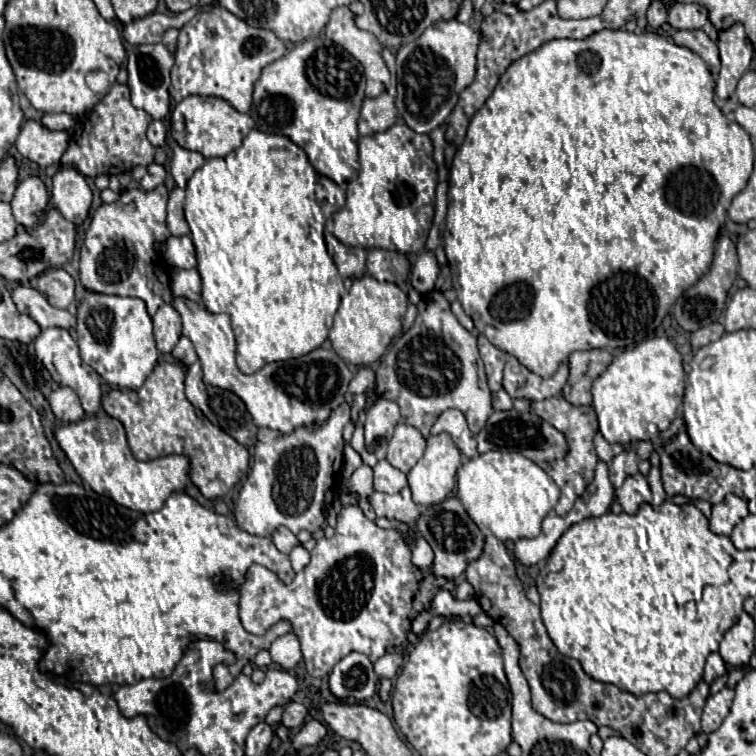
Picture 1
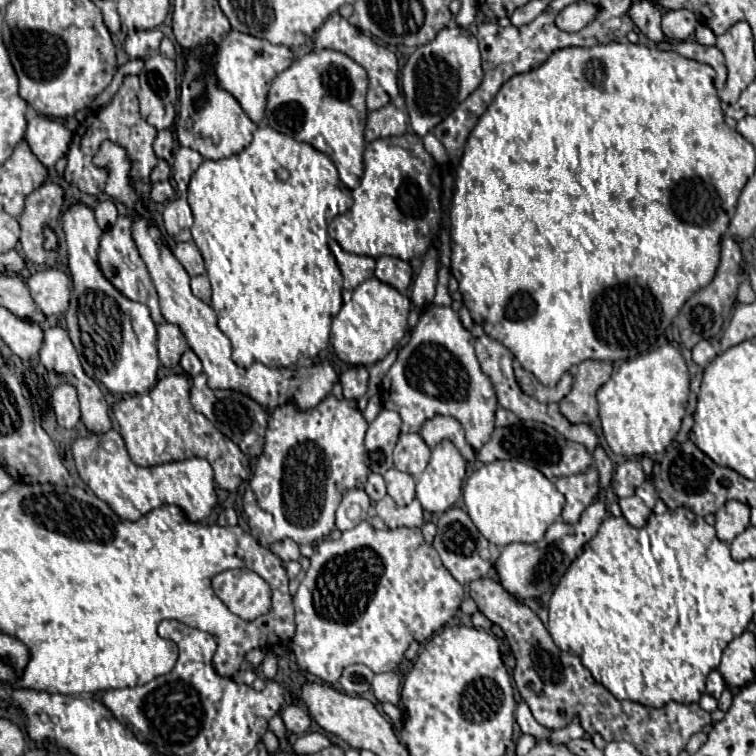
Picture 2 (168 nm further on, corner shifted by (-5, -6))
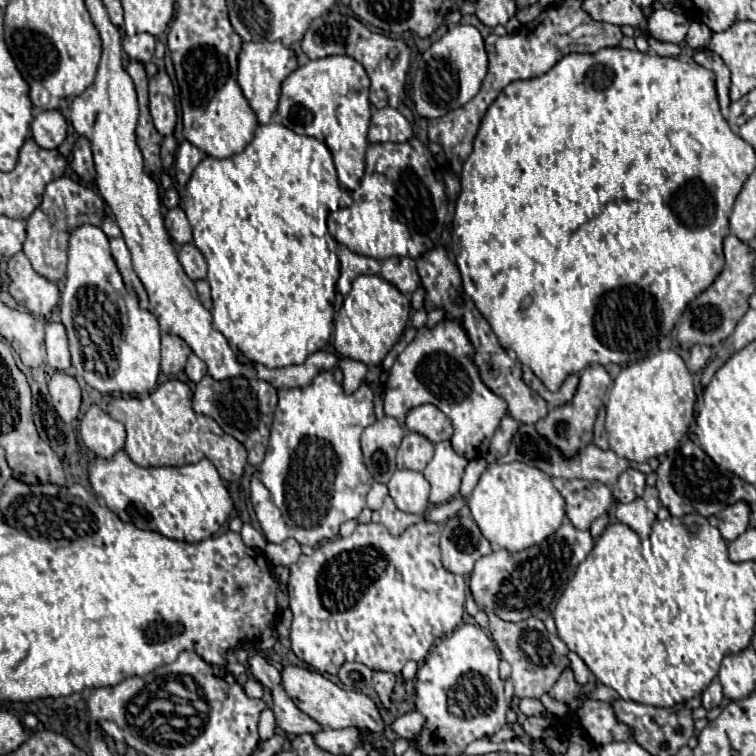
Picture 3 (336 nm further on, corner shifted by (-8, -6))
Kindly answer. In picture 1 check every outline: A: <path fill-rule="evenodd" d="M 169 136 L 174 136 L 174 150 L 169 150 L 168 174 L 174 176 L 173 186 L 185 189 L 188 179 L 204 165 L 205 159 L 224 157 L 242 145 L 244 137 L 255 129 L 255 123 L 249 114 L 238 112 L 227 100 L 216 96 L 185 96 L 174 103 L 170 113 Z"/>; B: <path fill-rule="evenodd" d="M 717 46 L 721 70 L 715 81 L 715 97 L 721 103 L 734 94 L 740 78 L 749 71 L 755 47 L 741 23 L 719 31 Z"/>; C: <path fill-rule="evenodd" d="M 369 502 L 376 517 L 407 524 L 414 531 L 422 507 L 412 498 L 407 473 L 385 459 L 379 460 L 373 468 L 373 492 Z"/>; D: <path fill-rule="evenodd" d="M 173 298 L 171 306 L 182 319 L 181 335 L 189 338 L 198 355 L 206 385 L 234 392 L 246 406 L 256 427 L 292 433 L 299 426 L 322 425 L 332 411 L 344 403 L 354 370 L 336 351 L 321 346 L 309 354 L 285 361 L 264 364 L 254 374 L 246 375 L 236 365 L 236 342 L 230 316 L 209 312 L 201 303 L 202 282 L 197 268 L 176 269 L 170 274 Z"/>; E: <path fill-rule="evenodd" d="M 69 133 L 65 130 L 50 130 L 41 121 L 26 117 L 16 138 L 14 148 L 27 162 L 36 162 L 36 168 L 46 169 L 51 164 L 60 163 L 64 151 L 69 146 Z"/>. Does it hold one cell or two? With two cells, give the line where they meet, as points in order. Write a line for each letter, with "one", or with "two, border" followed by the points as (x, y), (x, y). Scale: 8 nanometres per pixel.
A: two, border (174, 144), (176, 143), (182, 147), (195, 150), (204, 159)
B: one
C: two, border (408, 487), (405, 486), (395, 493), (373, 491)
D: two, border (173, 296), (188, 297), (200, 303)
E: one

